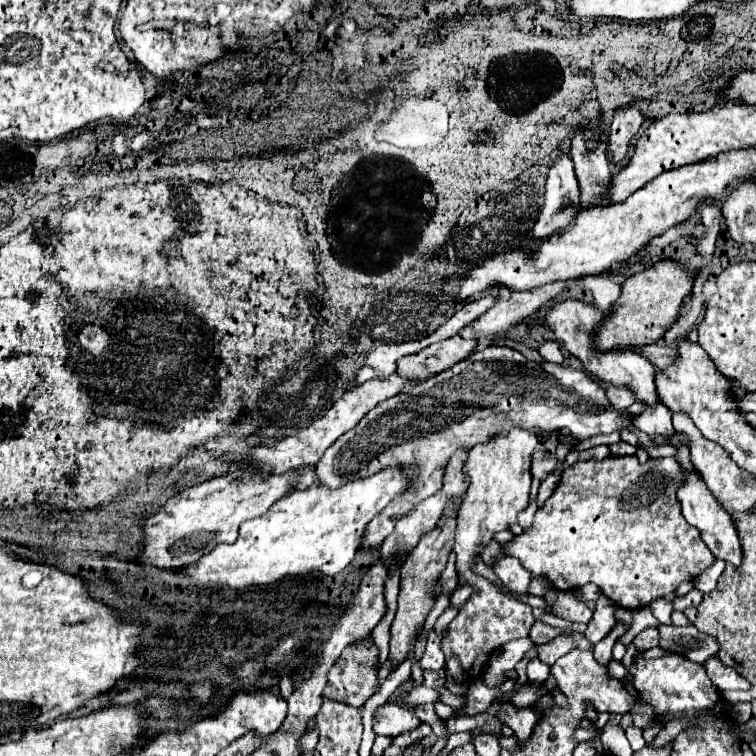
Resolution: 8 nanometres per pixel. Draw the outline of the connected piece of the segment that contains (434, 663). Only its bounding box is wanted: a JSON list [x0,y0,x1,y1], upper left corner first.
[419,630,445,671]

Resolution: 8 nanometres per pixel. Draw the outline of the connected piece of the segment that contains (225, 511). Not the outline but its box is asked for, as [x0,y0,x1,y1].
[134,471,294,569]

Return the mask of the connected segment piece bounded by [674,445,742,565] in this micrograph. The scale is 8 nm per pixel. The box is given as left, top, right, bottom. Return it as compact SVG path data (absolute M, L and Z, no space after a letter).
M676 445L676 455L674 455L676 463L680 465L682 471L688 473L688 477L684 479L684 483L676 489L676 499L682 507L682 515L684 519L696 527L702 535L702 541L708 545L708 549L712 551L714 557L720 557L724 559L726 563L732 563L732 565L740 565L742 561L742 551L740 551L740 539L738 539L738 533L734 529L734 521L732 517L726 513L726 509L718 503L718 499L710 493L710 489L704 485L702 477L698 477L694 465L690 463L690 457L688 457L688 449L686 445Z

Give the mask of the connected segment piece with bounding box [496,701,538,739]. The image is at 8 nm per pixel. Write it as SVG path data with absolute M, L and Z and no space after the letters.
M510 701L502 703L502 707L496 713L496 717L498 717L500 723L508 725L518 739L530 737L530 733L534 729L534 721L538 721L538 713L536 711L532 711L532 709L518 709Z

